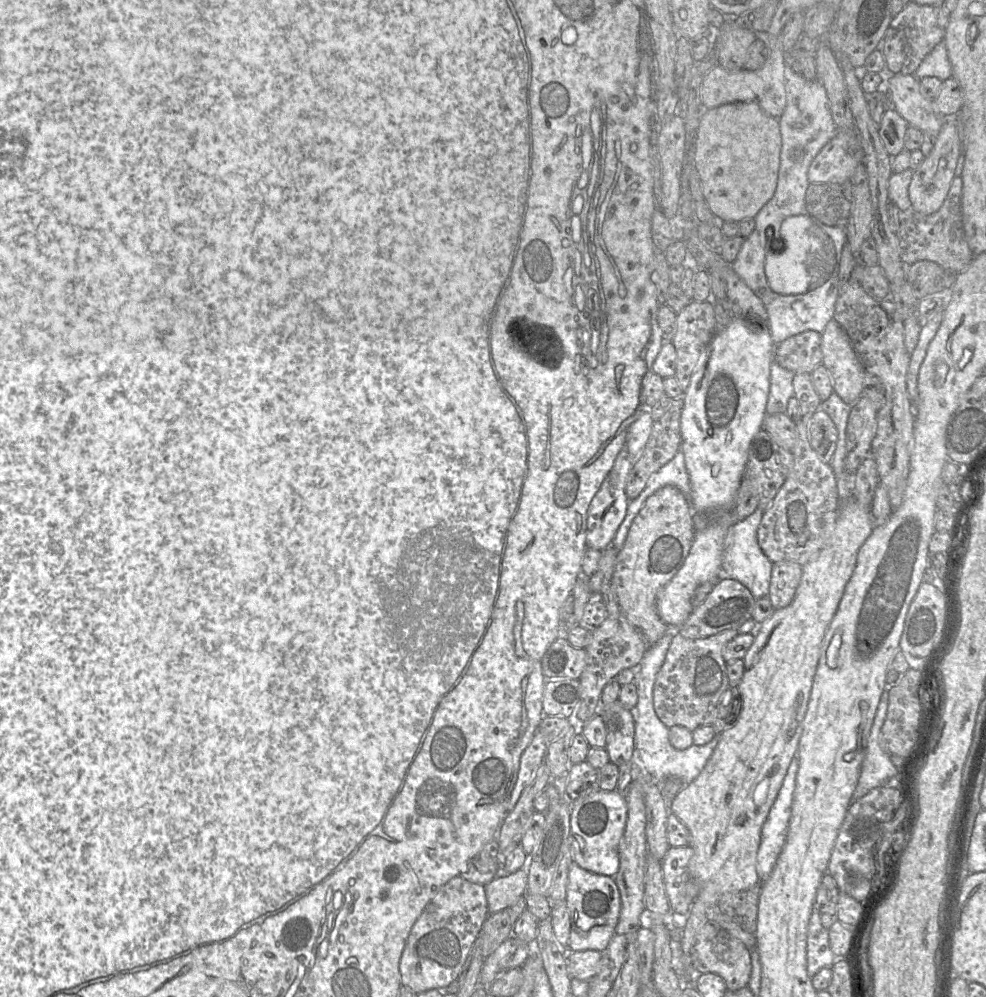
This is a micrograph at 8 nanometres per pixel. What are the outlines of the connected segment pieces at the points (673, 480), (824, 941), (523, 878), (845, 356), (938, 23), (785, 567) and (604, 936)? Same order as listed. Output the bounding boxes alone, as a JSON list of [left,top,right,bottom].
[[611,450,690,550],[807,908,837,978],[485,868,528,914],[821,320,866,405],[879,2,950,75],[768,561,802,610],[566,863,621,952]]

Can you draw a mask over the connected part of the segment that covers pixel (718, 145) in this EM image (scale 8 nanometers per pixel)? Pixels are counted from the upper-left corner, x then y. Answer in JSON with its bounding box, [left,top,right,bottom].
[693,102,781,222]

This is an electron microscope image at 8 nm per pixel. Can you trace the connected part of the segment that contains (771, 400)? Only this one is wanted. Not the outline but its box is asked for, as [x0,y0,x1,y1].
[766,361,794,414]

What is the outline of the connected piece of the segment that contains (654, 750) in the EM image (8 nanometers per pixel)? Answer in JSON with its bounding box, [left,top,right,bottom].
[634,630,719,785]

